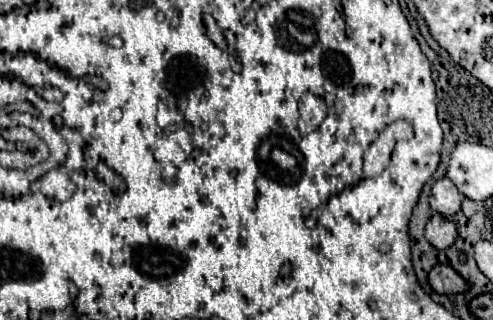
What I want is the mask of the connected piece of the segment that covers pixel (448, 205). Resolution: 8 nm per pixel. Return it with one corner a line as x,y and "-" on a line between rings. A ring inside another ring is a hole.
444,176
432,186
432,196
430,196
432,210
450,218
460,210
460,204
462,204
462,194
458,192
458,188
452,184
450,178

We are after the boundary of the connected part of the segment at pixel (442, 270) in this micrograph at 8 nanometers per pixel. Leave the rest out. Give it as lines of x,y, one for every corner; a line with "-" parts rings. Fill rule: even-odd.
446,264
434,266
428,274
428,282
438,294
460,294
460,292
470,290
468,282
454,268

